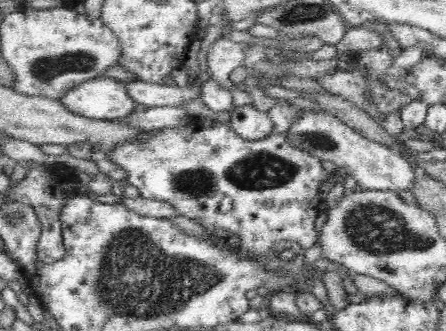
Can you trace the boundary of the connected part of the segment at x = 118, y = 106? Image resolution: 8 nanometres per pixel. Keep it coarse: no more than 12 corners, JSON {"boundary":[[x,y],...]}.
{"boundary":[[102,76],[61,103],[86,118],[127,122],[138,102],[128,85]]}

